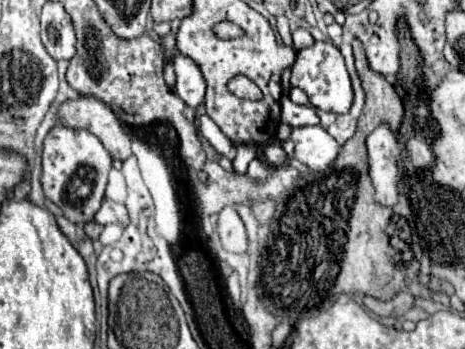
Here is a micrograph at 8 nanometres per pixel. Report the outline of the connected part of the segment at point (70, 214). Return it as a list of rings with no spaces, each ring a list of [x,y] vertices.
[[[55,125],[43,143],[43,175],[41,185],[45,197],[61,207],[63,215],[77,225],[85,225],[93,221],[95,213],[101,207],[107,175],[113,167],[113,159],[103,147],[103,143],[81,129],[67,129]]]

